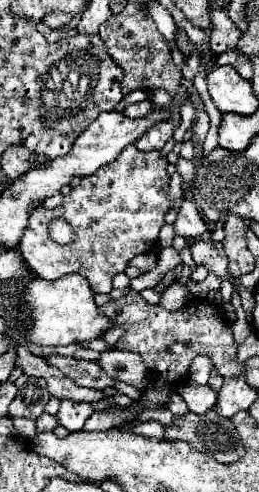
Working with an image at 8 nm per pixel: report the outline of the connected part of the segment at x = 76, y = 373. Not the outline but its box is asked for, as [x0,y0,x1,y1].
[44,353,116,389]

